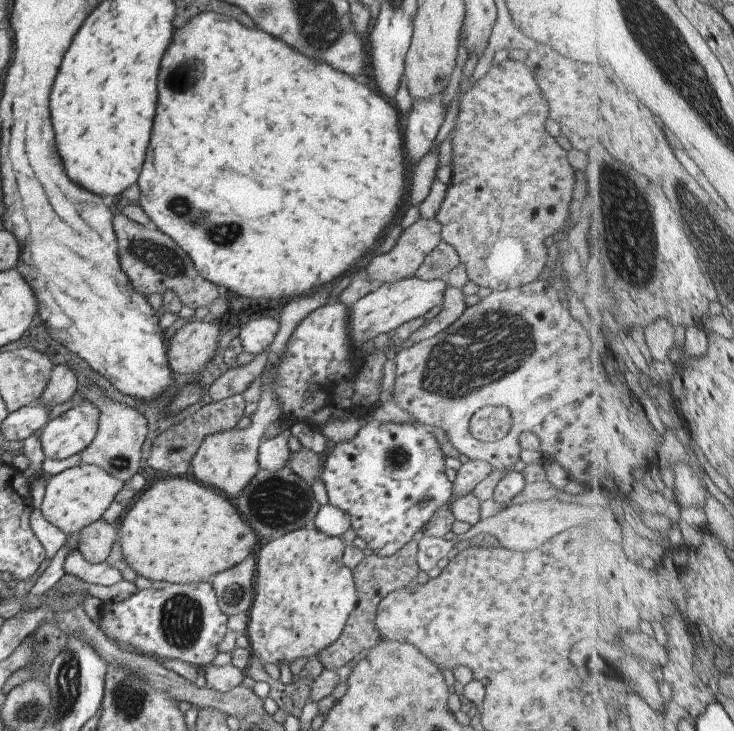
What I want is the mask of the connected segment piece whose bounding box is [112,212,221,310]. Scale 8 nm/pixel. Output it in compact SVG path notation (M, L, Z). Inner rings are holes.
M114 212L113 216L112 228L118 241L118 260L122 270L130 278L130 286L136 292L149 298L154 293L162 295L166 290L174 290L180 302L194 310L208 308L214 300L221 298L217 285L198 274L192 259L167 234L152 225L142 226L124 216L122 212Z

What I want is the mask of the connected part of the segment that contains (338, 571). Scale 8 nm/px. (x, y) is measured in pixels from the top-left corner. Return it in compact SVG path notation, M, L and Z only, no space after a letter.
M313 526L288 532L257 547L255 596L248 612L246 635L250 641L251 656L256 656L262 666L267 663L278 666L279 662L289 664L300 657L318 658L324 648L340 638L348 617L357 605L352 569L343 561L346 548L342 537L322 534Z

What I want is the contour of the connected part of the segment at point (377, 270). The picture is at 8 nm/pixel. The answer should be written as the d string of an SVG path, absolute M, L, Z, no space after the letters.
M418 219L414 224L409 226L395 242L394 247L387 253L372 256L372 260L368 262L368 265L364 270L370 278L370 282L373 285L376 282L379 284L392 284L398 282L398 280L404 280L404 278L411 277L414 272L420 267L420 264L424 262L424 258L429 252L434 250L435 246L440 244L440 234L442 232L442 226L436 219Z

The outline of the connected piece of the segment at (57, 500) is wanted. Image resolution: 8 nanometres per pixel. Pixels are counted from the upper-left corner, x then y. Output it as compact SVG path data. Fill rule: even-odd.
M78 465L54 475L49 480L40 511L47 522L57 526L66 535L77 534L82 528L101 518L122 484L123 480L110 476L100 466Z

